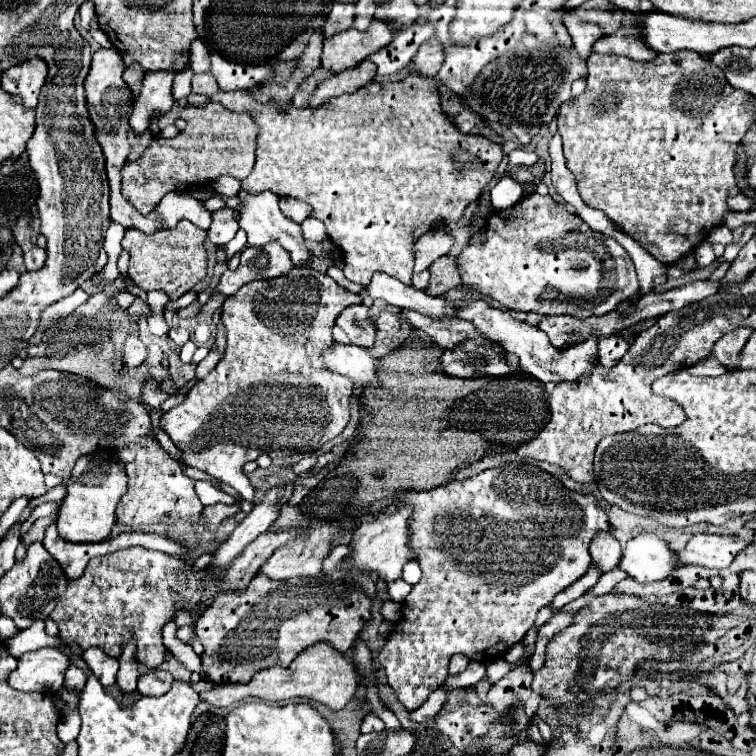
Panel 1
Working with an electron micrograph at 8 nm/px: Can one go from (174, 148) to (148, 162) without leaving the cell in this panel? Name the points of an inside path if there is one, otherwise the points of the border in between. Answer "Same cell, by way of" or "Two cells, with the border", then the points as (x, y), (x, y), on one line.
Same cell, by way of (162, 158)

